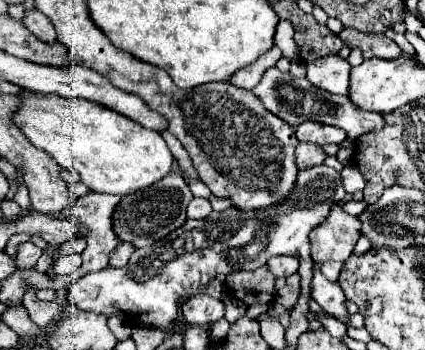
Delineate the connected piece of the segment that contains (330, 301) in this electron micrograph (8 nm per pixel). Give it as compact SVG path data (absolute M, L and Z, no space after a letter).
M313 263L313 279L311 279L311 299L315 299L321 309L327 315L333 315L337 319L345 319L349 313L345 309L345 295L339 289L337 283L331 283L323 277L323 273L319 271L319 265Z

